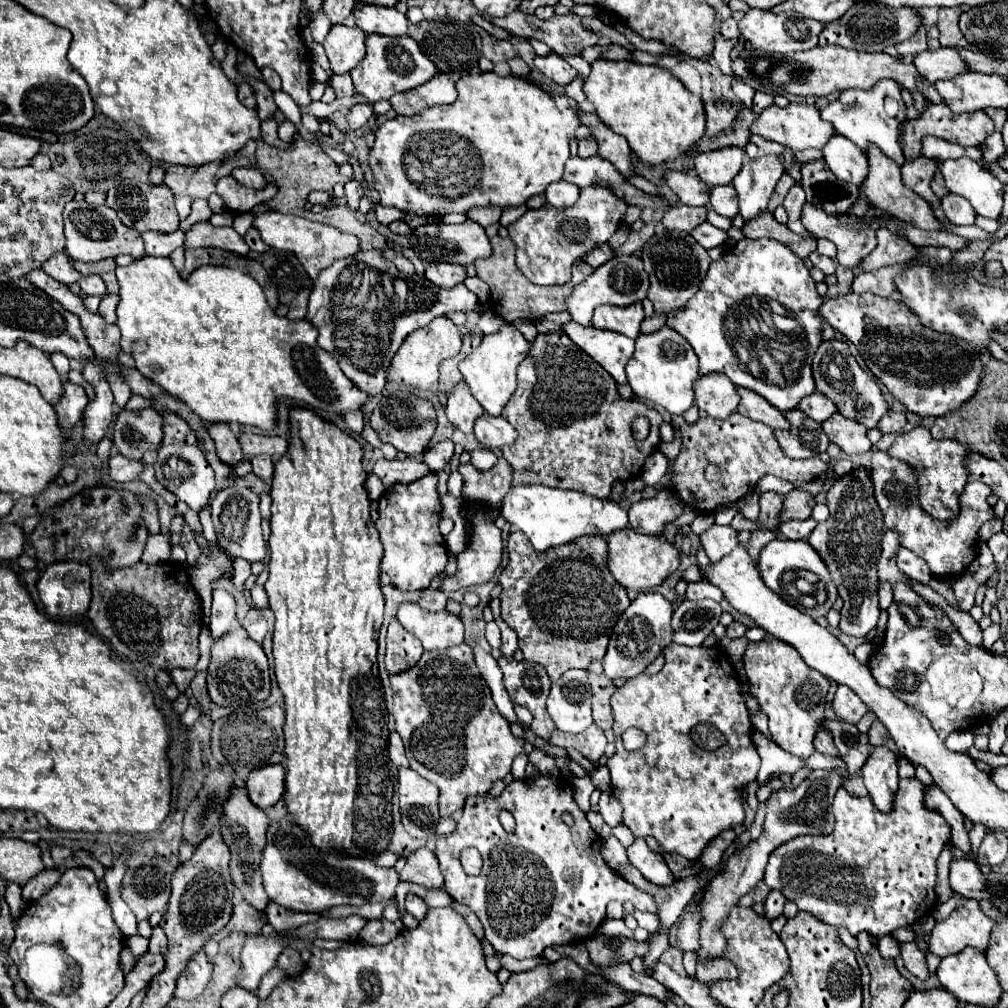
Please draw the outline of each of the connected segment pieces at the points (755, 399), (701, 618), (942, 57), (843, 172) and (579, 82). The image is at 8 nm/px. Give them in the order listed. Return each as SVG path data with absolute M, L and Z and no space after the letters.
M737 387L737 393L741 397L741 403L737 407L737 411L753 421L765 423L771 429L789 429L789 421L785 419L783 413L779 413L779 409L775 409L773 405L769 405L767 399L759 397L759 393L751 393L749 389Z
M711 599L701 601L683 601L675 607L671 629L673 641L685 647L697 647L719 623L721 605Z
M945 47L917 53L913 57L913 65L917 67L919 75L929 83L935 83L939 79L949 79L949 77L953 79L955 75L967 71L967 65L963 65L963 59L957 55L957 51Z
M833 135L823 147L823 159L837 179L859 187L863 185L869 171L867 155L855 143L847 141L847 137Z
M581 77L573 79L573 81L565 87L565 95L567 95L567 97L571 97L571 99L575 99L577 103L583 103L583 101L585 101L585 93L583 93L583 79L581 79Z

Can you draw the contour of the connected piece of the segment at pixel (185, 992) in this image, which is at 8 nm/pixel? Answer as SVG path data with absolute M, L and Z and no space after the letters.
M201 949L199 953L195 953L195 957L191 957L187 969L179 975L175 997L195 999L207 987L211 973L213 973L213 963L209 961L207 953Z

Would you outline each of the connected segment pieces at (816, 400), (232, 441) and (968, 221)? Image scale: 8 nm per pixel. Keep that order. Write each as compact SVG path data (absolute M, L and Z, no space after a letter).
M817 391L811 393L811 395L807 395L807 397L801 401L799 409L801 409L807 417L811 417L811 419L815 419L815 421L819 421L819 423L827 421L833 413L837 413L835 403L833 403L829 397L823 397L823 395L817 393Z
M211 423L209 435L215 441L215 449L221 461L235 467L243 459L243 451L237 441L237 435L227 427L227 423Z
M947 193L943 199L941 199L941 207L943 207L943 213L945 217L953 223L953 225L973 225L975 223L975 209L971 207L971 203L959 195L953 195L953 193Z

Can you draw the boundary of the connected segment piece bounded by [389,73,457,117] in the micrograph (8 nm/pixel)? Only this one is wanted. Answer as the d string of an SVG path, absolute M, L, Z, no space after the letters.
M439 73L431 81L415 87L411 91L395 93L395 97L391 97L389 101L399 115L411 117L411 115L415 115L427 107L441 105L441 103L445 103L445 105L453 103L455 97L457 97L455 83L447 75Z

